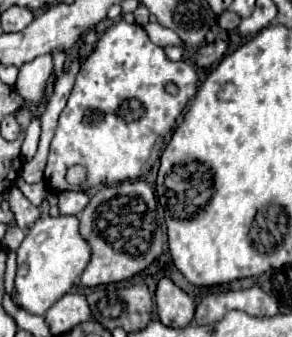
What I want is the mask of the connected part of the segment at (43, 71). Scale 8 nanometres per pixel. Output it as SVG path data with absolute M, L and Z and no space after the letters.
M50 54L38 56L32 62L26 62L20 66L16 88L26 100L36 104L34 118L40 118L46 110L44 98L46 98L46 84L48 84L50 72L52 72L52 56Z

